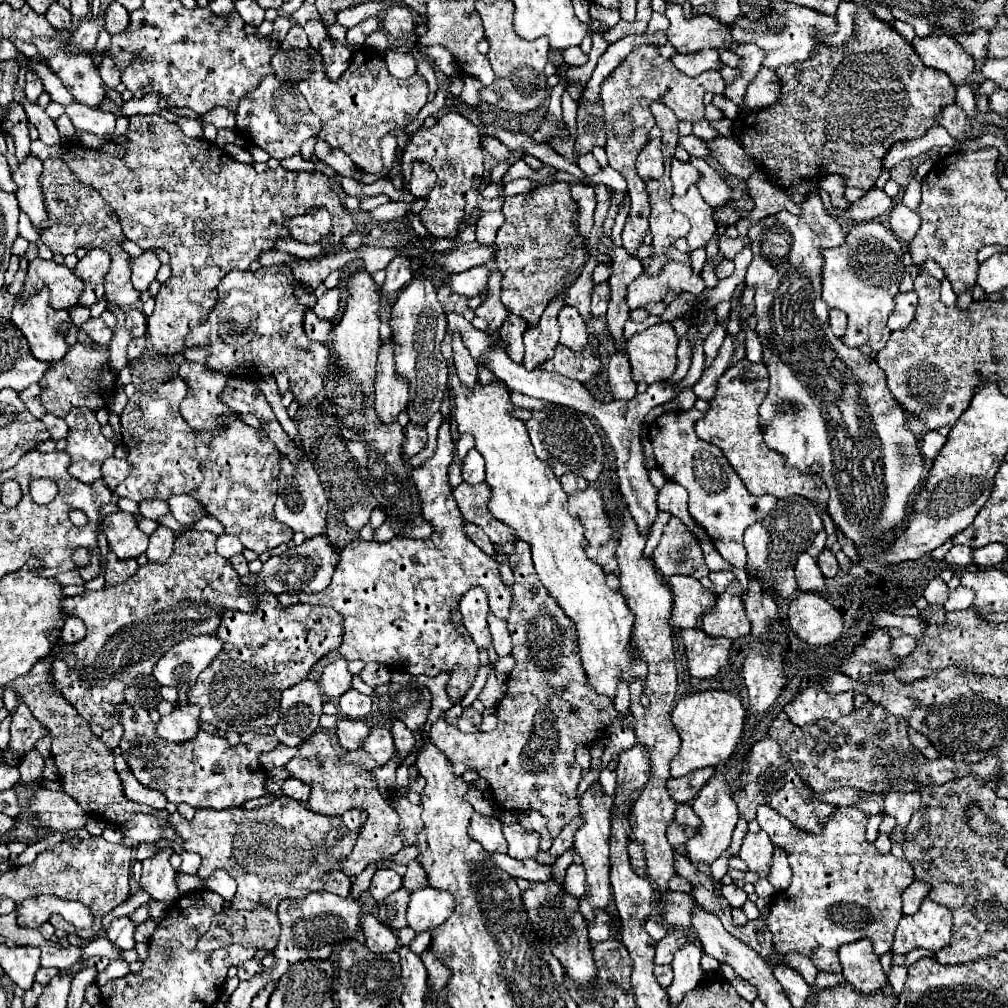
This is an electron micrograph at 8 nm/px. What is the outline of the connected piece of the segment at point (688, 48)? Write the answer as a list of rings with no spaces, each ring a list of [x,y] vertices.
[[[668,2],[666,16],[670,20],[666,38],[678,54],[700,52],[704,48],[730,48],[734,44],[730,34],[732,28],[712,20],[710,16],[686,18],[682,6],[674,2]]]

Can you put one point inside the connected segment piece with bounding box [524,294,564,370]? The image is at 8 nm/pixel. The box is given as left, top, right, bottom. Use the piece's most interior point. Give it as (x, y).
(540, 341)

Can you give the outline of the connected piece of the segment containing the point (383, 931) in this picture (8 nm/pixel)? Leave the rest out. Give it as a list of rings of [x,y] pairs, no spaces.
[[[366,914],[360,922],[362,926],[362,932],[364,932],[364,938],[366,938],[366,946],[372,950],[372,952],[394,952],[396,946],[398,946],[398,938],[396,934],[380,924],[372,914]]]

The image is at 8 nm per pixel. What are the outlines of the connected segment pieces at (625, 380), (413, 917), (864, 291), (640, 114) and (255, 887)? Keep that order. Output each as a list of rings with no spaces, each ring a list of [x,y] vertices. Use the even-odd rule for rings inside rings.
[[[624,354],[610,356],[608,384],[616,400],[632,400],[636,396],[636,382],[630,376],[630,364]]]
[[[422,888],[410,894],[408,902],[408,926],[414,932],[434,930],[448,920],[452,914],[452,896],[448,892],[440,892],[434,888]]]
[[[862,222],[856,224],[842,246],[832,250],[822,250],[824,256],[824,268],[822,268],[822,298],[830,308],[838,308],[846,312],[848,316],[848,328],[842,336],[842,342],[850,348],[860,348],[862,344],[868,344],[874,352],[880,352],[880,348],[886,346],[890,330],[886,326],[888,314],[894,308],[894,296],[898,292],[898,286],[904,278],[904,252],[898,238],[880,222]]]
[[[636,46],[630,56],[602,82],[600,88],[600,98],[606,110],[606,124],[604,128],[608,130],[608,144],[606,144],[606,154],[608,162],[612,168],[616,168],[628,182],[628,194],[632,200],[632,210],[630,216],[624,224],[622,230],[622,242],[624,248],[636,256],[638,246],[644,242],[644,236],[648,232],[648,216],[650,216],[650,204],[648,204],[648,192],[644,180],[636,174],[634,160],[648,142],[648,132],[654,126],[654,116],[650,112],[650,102],[652,100],[666,100],[680,120],[688,122],[698,122],[704,120],[704,94],[724,94],[724,80],[718,70],[708,70],[702,72],[700,76],[684,76],[680,70],[674,68],[674,64],[668,58],[662,58],[656,54],[656,46]]]
[[[280,796],[270,806],[244,810],[196,810],[194,820],[182,818],[174,812],[162,820],[152,814],[136,814],[120,830],[132,842],[152,842],[162,838],[162,828],[172,826],[184,842],[186,852],[196,852],[202,858],[198,876],[210,878],[216,870],[226,870],[238,884],[238,892],[232,896],[230,906],[236,910],[254,910],[266,906],[276,912],[278,904],[286,898],[300,900],[310,892],[332,892],[342,898],[350,894],[350,878],[342,872],[342,862],[352,852],[360,830],[344,830],[340,816],[320,816],[310,812],[304,804]],[[330,830],[344,830],[344,836],[334,844],[326,846],[326,834]]]

